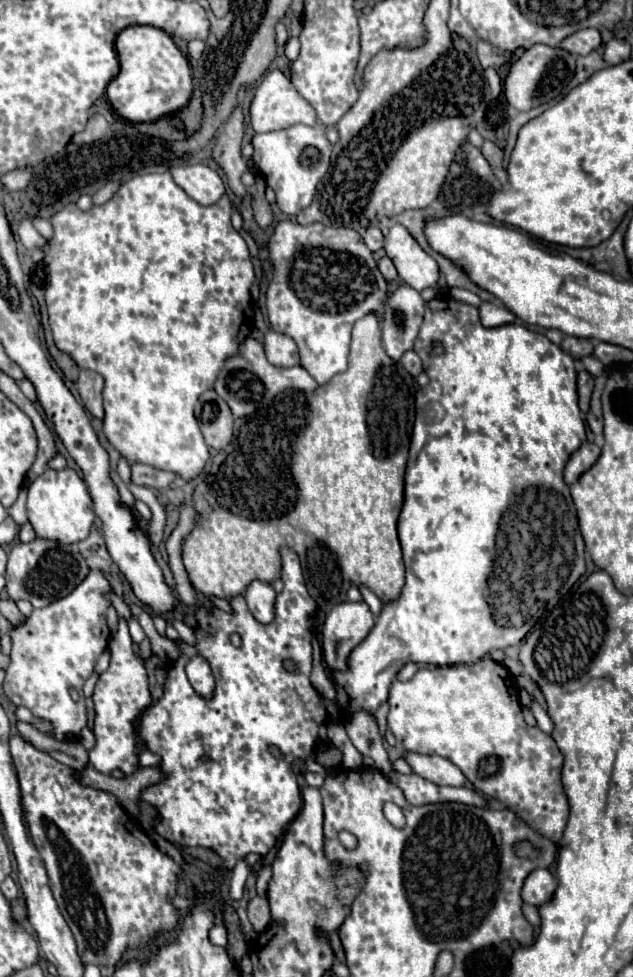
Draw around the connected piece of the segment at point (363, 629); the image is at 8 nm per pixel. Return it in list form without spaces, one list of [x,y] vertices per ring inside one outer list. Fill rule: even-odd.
[[[344,602],[332,608],[322,626],[322,652],[330,670],[348,670],[350,652],[368,636],[374,614],[366,602]]]

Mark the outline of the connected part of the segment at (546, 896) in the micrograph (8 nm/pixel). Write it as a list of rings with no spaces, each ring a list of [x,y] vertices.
[[[536,868],[524,880],[522,900],[526,904],[540,906],[540,904],[544,904],[544,902],[548,902],[552,898],[554,890],[556,890],[556,878],[552,876],[552,872],[544,870],[544,868]]]

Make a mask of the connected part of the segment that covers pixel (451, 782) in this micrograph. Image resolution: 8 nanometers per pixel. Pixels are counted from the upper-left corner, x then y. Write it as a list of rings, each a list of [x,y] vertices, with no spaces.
[[[406,752],[404,760],[410,764],[414,774],[440,784],[440,786],[464,786],[466,778],[464,774],[450,762],[440,756],[424,756],[416,752]]]

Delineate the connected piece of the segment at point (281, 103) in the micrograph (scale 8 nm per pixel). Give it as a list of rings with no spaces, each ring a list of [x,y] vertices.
[[[270,70],[254,92],[252,106],[250,106],[250,118],[252,118],[252,128],[256,132],[272,132],[272,130],[288,128],[298,122],[306,126],[314,126],[316,110],[298,94],[298,90],[292,86],[288,76],[284,76],[280,70]]]

